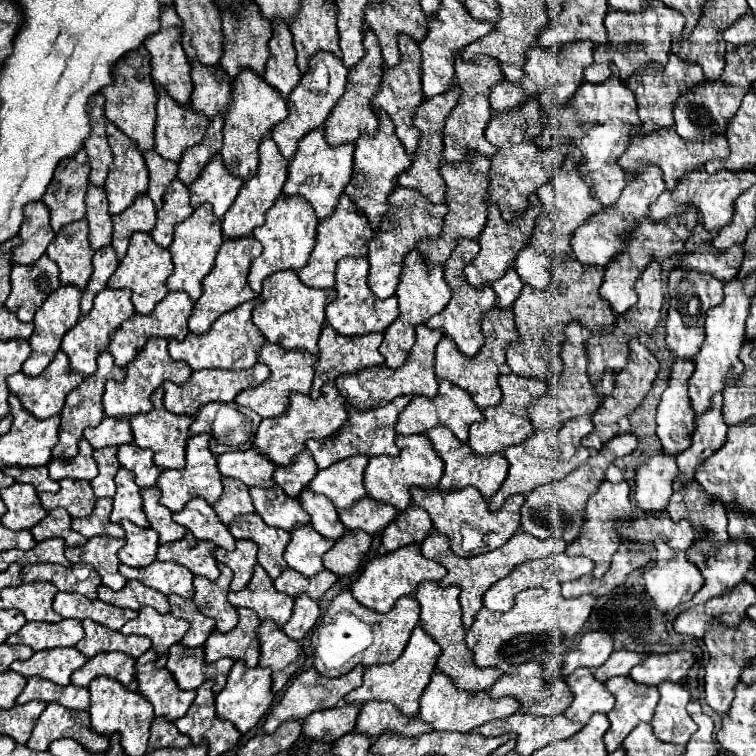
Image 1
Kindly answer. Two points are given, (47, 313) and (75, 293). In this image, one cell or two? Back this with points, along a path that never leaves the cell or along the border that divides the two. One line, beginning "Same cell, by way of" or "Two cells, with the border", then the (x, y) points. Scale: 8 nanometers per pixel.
Same cell, by way of (62, 303)

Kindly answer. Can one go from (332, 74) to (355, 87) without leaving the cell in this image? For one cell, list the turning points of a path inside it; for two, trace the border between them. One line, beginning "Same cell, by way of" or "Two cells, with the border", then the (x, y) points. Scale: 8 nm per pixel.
Two cells, with the border (323, 127), (326, 120), (330, 119), (336, 104), (338, 104), (342, 94), (345, 92), (349, 71)

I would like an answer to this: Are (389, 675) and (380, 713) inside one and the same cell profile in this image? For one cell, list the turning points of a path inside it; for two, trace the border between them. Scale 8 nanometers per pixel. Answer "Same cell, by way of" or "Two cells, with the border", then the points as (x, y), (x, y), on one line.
Two cells, with the border (361, 705), (373, 701), (390, 703), (393, 704), (393, 707), (397, 708), (397, 711), (400, 712), (401, 715), (407, 716), (408, 718), (417, 717)

